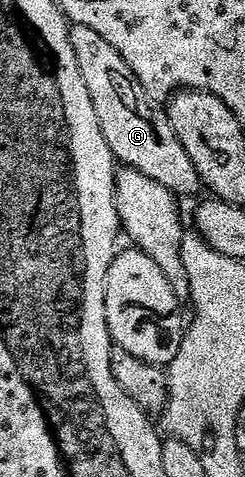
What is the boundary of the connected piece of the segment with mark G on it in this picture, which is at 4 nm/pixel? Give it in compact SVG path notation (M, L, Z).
M72 24L71 42L77 67L81 67L85 87L89 87L97 111L97 123L101 123L101 135L105 135L105 143L109 143L116 162L141 171L141 175L153 179L153 183L161 183L161 187L180 198L193 196L201 189L197 167L193 167L181 139L177 139L166 112L143 90L129 63L93 27Z

